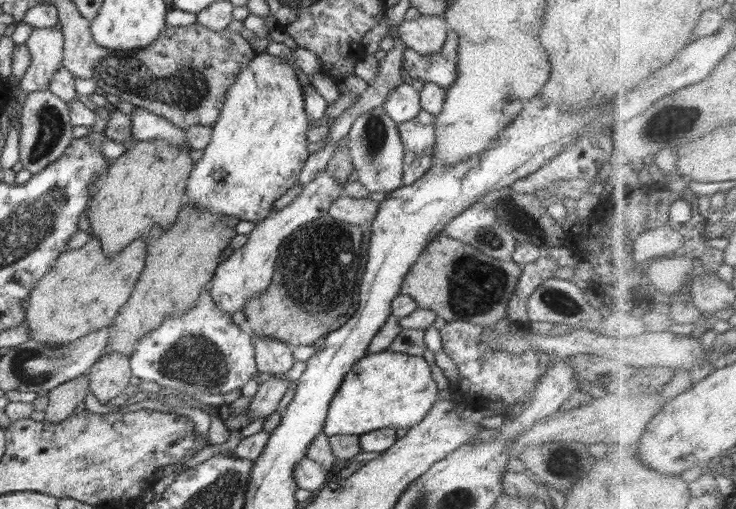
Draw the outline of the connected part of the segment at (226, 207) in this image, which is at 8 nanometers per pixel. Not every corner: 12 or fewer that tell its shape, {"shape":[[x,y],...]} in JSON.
{"shape":[[257,53],[186,203],[259,223],[308,159],[304,91]]}

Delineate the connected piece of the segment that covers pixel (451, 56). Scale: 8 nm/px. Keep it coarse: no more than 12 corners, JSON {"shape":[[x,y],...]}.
{"shape":[[450,30],[436,53],[406,48],[403,70],[409,79],[454,84],[458,34]]}

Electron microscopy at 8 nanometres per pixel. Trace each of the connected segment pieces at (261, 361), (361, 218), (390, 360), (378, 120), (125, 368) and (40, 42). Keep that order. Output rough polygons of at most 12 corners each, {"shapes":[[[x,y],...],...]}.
{"shapes":[[[253,335],[259,373],[286,374],[296,364],[293,348]],[[344,194],[327,215],[361,227],[373,222],[379,203]],[[364,355],[323,434],[424,421],[439,390],[423,356]],[[382,105],[352,123],[349,151],[369,192],[402,185],[404,144]],[[102,355],[87,373],[89,390],[105,404],[125,393],[128,355]],[[33,28],[31,63],[18,88],[50,89],[63,66],[61,30]]]}

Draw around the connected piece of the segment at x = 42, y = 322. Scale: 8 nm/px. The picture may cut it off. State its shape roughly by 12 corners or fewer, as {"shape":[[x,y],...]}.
{"shape":[[145,235],[106,255],[64,251],[28,295],[50,346],[112,325],[146,262]]}

